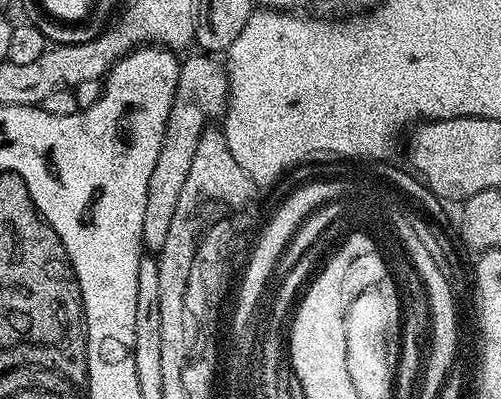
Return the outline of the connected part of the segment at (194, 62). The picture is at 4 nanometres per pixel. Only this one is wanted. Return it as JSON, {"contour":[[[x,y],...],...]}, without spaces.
{"contour":[[[196,53],[189,60],[181,63],[179,81],[175,87],[175,101],[171,105],[171,113],[167,119],[165,140],[159,149],[159,157],[155,161],[155,169],[151,172],[151,181],[147,181],[147,206],[143,212],[144,250],[156,253],[163,249],[163,241],[167,238],[171,217],[175,217],[175,205],[179,201],[179,192],[183,189],[183,181],[187,181],[187,169],[191,169],[191,160],[195,157],[195,145],[199,145],[199,137],[210,126],[209,115],[224,116],[229,108],[229,73],[220,58],[209,53]]]}

